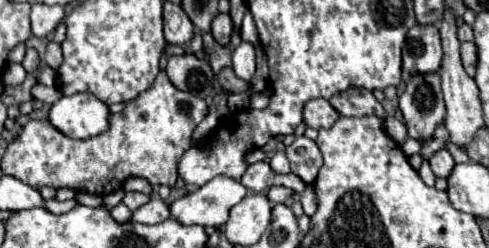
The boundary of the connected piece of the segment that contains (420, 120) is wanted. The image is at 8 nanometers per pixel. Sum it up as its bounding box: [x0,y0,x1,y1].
[400,75,446,139]

